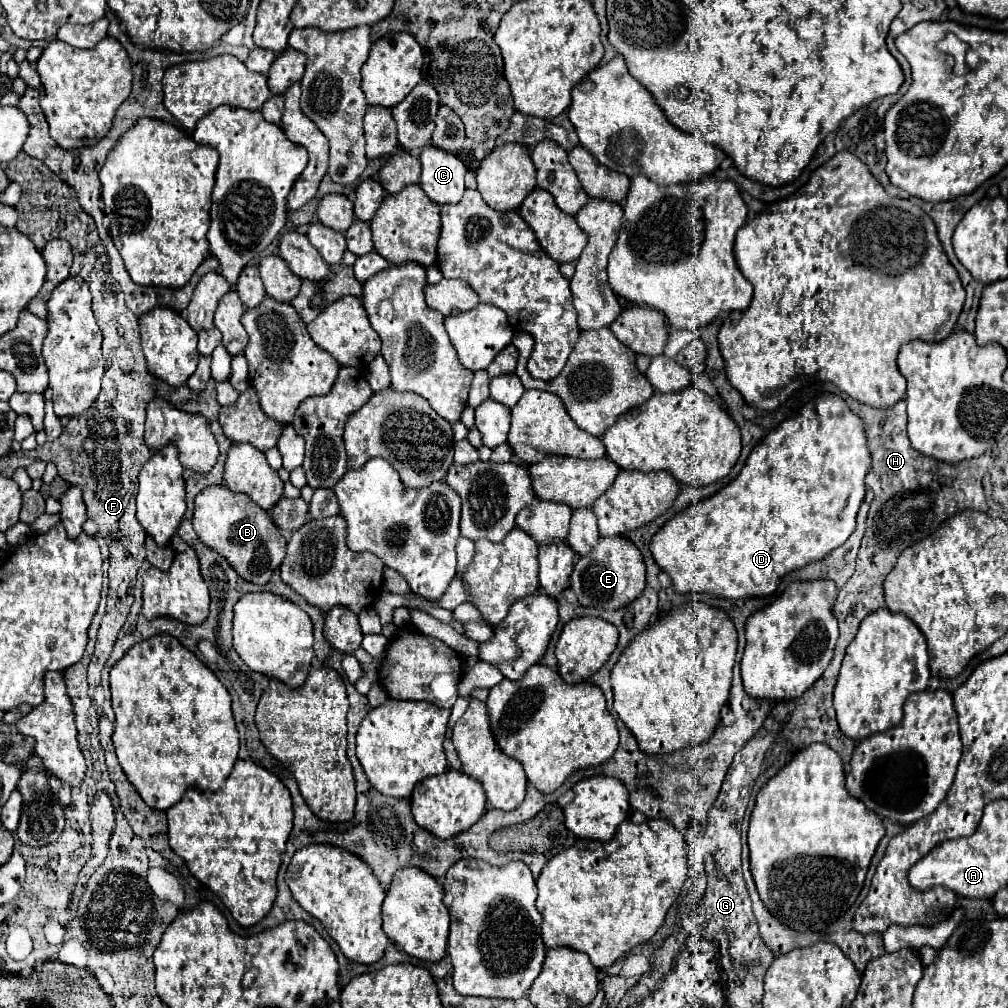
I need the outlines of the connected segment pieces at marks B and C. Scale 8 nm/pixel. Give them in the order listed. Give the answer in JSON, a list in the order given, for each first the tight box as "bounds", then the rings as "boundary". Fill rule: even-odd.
[{"bounds":[192,486,286,584],"boundary":[[[208,486],[196,496],[192,528],[210,550],[224,556],[228,564],[250,584],[266,584],[284,560],[286,538],[280,528],[276,528],[268,512],[258,508],[246,494],[234,494],[226,486]]]},{"bounds":[420,146,466,204],"boundary":[[[426,146],[420,156],[422,162],[422,176],[420,188],[426,196],[442,204],[456,204],[464,194],[464,174],[466,166],[450,152],[440,150],[436,146]]]}]

